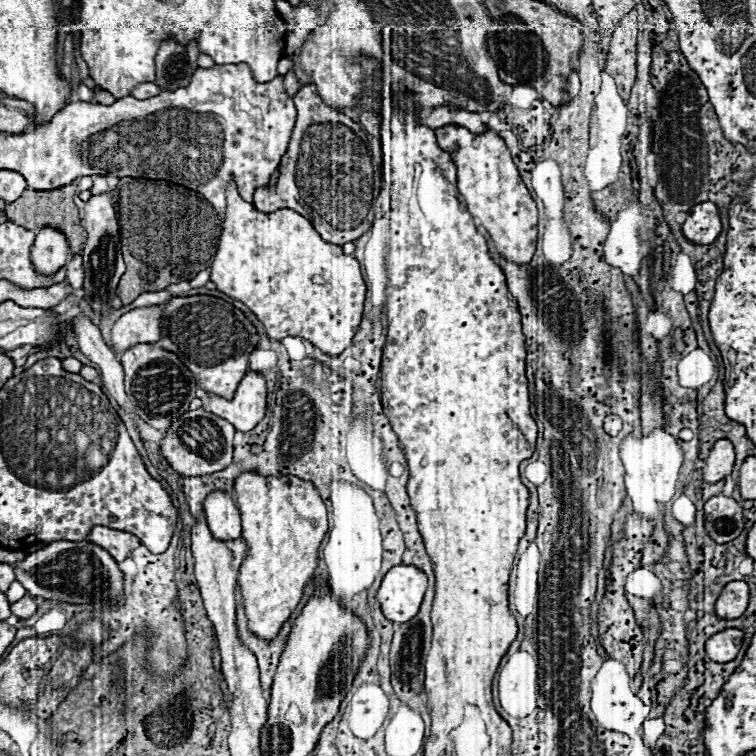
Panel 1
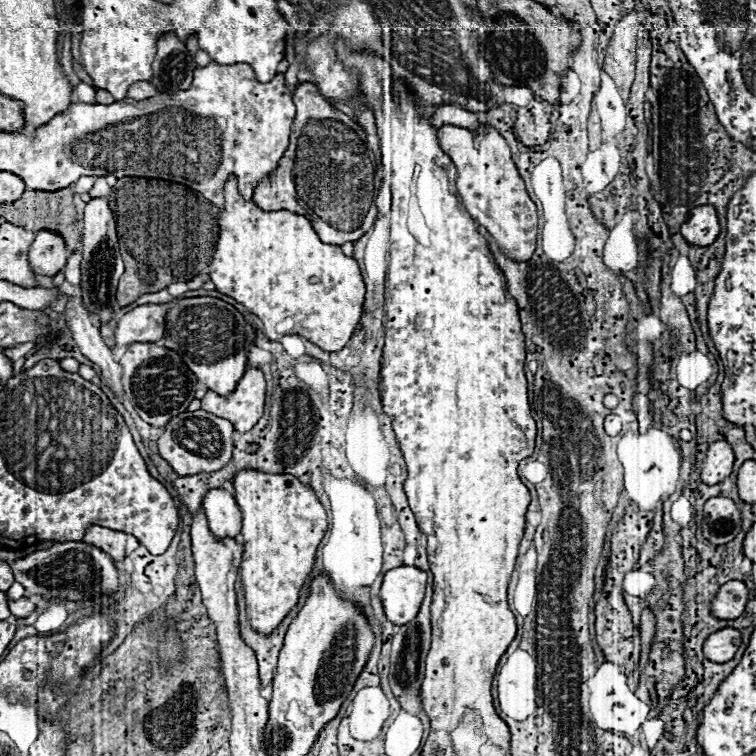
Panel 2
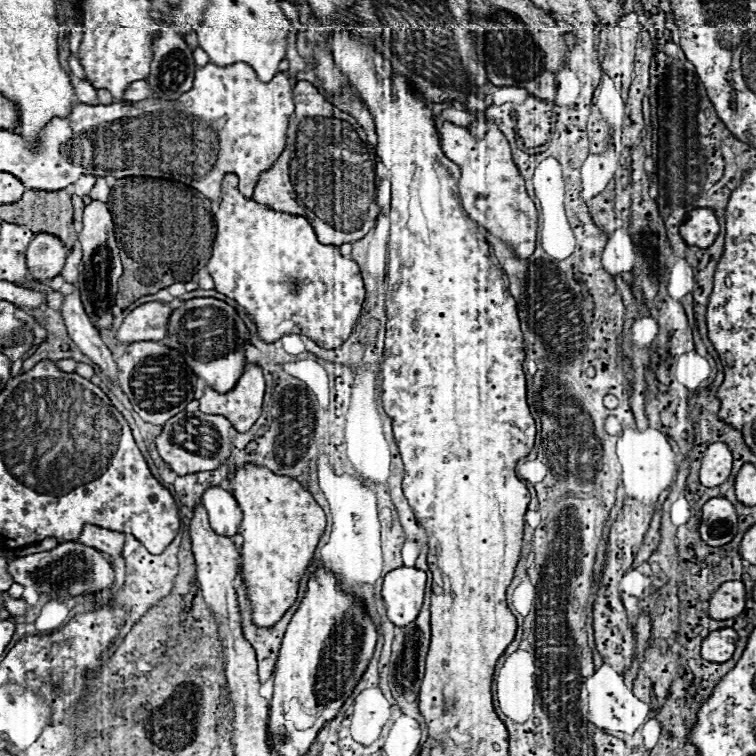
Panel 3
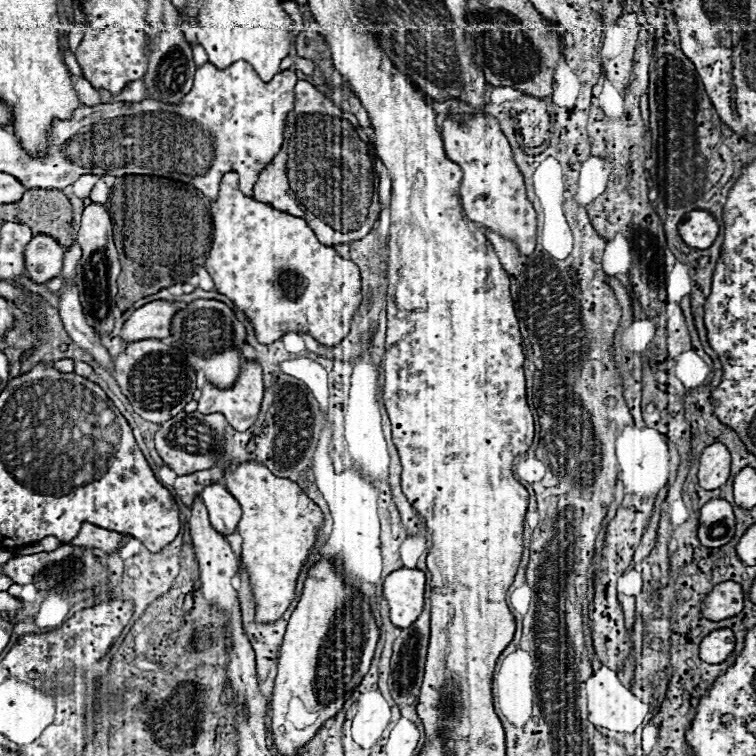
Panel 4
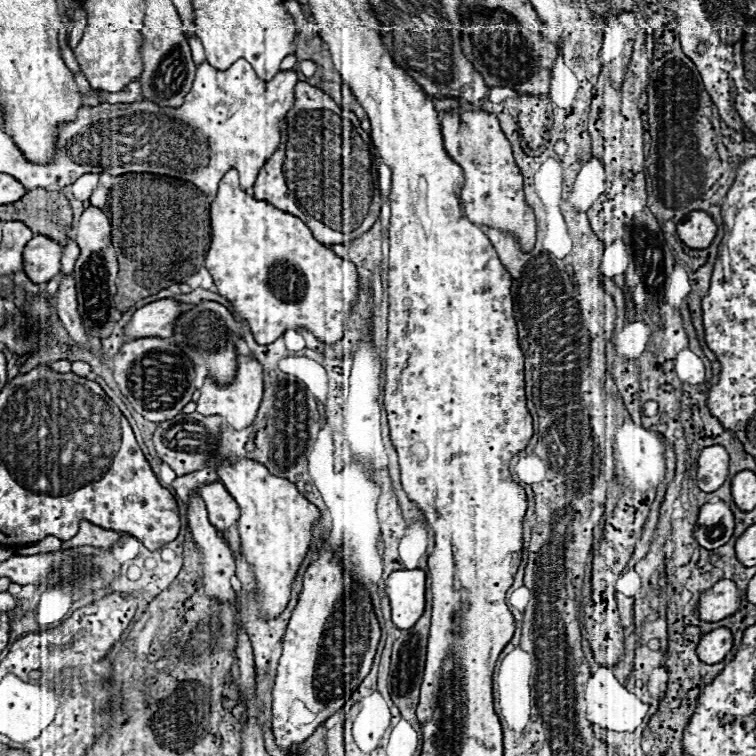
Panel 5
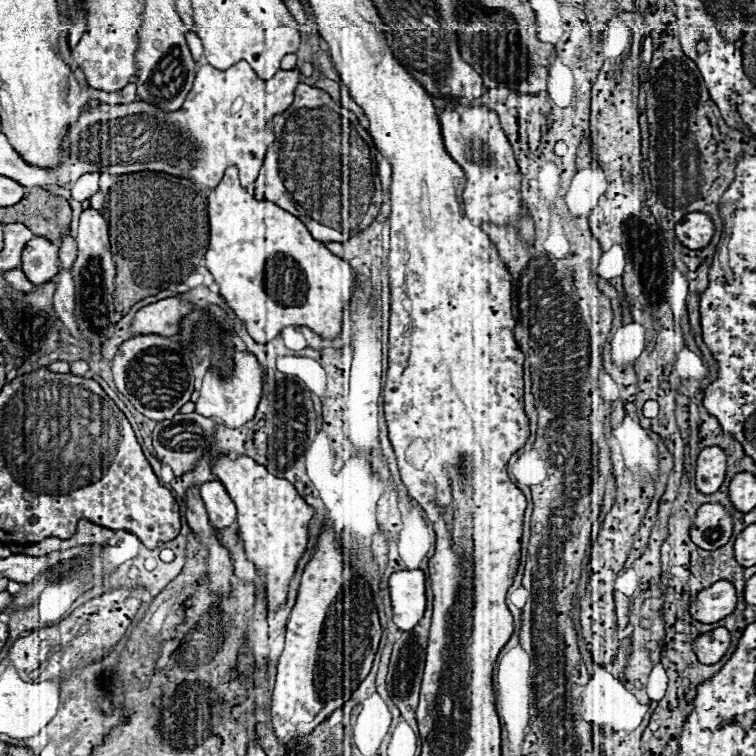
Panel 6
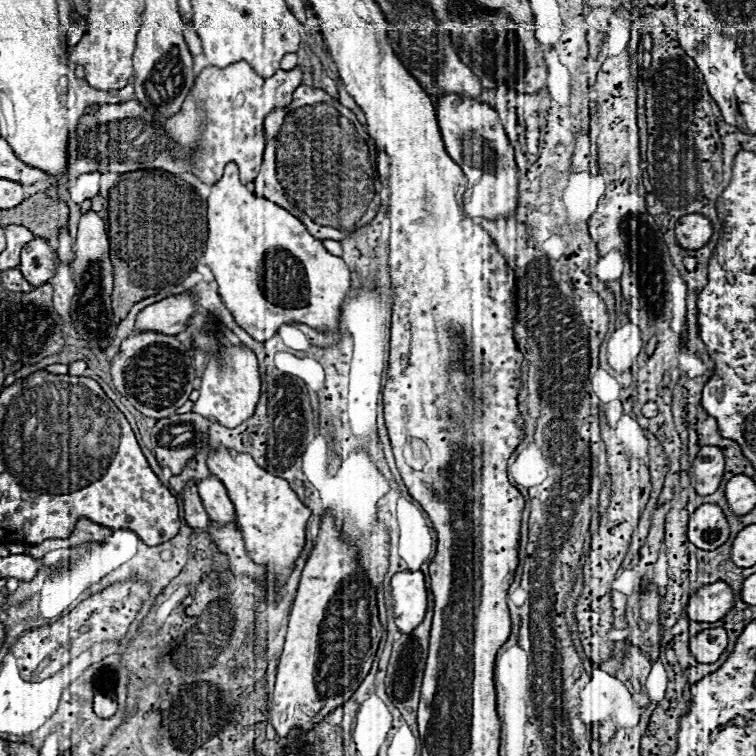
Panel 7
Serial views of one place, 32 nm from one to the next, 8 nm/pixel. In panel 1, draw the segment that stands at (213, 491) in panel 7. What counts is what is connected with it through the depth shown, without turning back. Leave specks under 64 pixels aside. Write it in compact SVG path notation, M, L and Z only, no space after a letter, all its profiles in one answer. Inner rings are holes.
M214 490L204 500L204 514L208 528L216 540L236 540L242 534L240 510L232 496L222 490Z

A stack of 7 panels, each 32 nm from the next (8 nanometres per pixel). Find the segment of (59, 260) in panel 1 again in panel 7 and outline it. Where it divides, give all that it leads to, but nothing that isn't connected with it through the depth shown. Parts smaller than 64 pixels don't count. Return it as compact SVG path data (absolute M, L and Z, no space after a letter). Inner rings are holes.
M34 238L22 248L20 272L36 288L36 284L46 284L52 278L52 268L56 266L54 248L46 244L44 238Z

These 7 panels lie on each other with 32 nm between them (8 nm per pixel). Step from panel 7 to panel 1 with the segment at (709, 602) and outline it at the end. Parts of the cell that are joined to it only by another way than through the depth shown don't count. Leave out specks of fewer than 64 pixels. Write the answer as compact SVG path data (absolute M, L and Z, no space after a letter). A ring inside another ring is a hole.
M734 580L734 582L728 582L716 604L714 604L714 612L718 618L724 618L724 620L734 620L734 618L740 618L748 606L748 584L742 582L742 580Z

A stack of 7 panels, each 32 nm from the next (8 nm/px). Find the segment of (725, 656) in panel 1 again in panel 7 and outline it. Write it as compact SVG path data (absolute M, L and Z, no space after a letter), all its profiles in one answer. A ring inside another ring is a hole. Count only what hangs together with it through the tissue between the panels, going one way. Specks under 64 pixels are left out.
M708 628L690 638L690 652L702 664L712 664L720 658L728 644L724 628Z

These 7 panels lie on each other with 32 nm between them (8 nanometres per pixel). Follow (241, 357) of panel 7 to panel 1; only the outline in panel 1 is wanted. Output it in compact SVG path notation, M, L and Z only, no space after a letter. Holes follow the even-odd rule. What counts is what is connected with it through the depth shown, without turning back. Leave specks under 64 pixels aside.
M248 370L246 376L240 380L238 390L234 392L232 400L224 400L220 396L208 394L204 410L228 420L234 424L236 430L248 432L252 430L266 412L266 380L260 372Z

